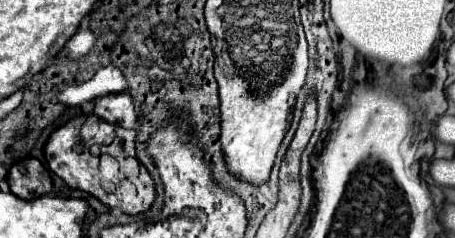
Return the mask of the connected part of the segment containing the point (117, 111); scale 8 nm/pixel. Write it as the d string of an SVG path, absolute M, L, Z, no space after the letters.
M129 93L97 97L93 113L97 117L103 117L105 121L109 121L113 125L123 127L123 129L133 129L133 125L137 123L135 105L133 105Z

